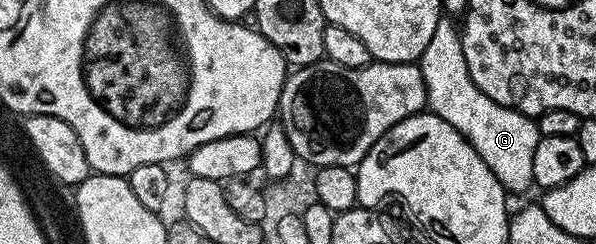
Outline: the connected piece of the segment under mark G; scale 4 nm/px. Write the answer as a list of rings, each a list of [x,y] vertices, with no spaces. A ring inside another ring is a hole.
[[[450,17],[439,19],[436,25],[436,33],[432,33],[432,41],[428,41],[428,49],[424,49],[420,66],[424,85],[426,86],[426,102],[429,110],[435,115],[439,115],[452,129],[456,129],[476,149],[478,156],[492,169],[495,177],[501,181],[507,192],[531,190],[534,178],[532,177],[532,156],[536,153],[536,145],[539,141],[538,124],[531,116],[521,115],[519,111],[508,109],[492,97],[485,95],[472,81],[468,73],[468,61],[464,61],[464,49],[462,48],[462,36],[459,28],[454,27],[455,20]]]

